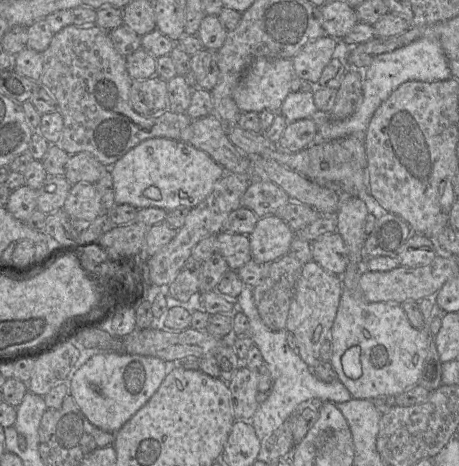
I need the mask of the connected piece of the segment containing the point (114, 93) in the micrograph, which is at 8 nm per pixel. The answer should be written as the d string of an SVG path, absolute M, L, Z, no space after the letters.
M70 25L55 33L43 54L40 86L57 102L57 111L64 120L60 139L55 143L69 155L86 152L106 167L111 167L131 148L150 138L179 140L192 119L186 113L165 111L142 116L131 106L130 88L133 79L126 68L126 57L115 48L109 35L97 25Z

